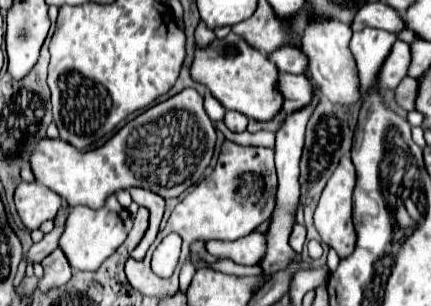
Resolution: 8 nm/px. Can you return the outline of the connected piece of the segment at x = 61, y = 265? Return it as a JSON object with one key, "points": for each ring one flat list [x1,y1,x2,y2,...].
{"points":[[56,248,50,256,46,256,42,260,42,266,44,266,44,278,38,284,40,290,50,290,50,288,62,286,72,276,68,260,66,260,66,256,64,256,64,252,60,248]]}

